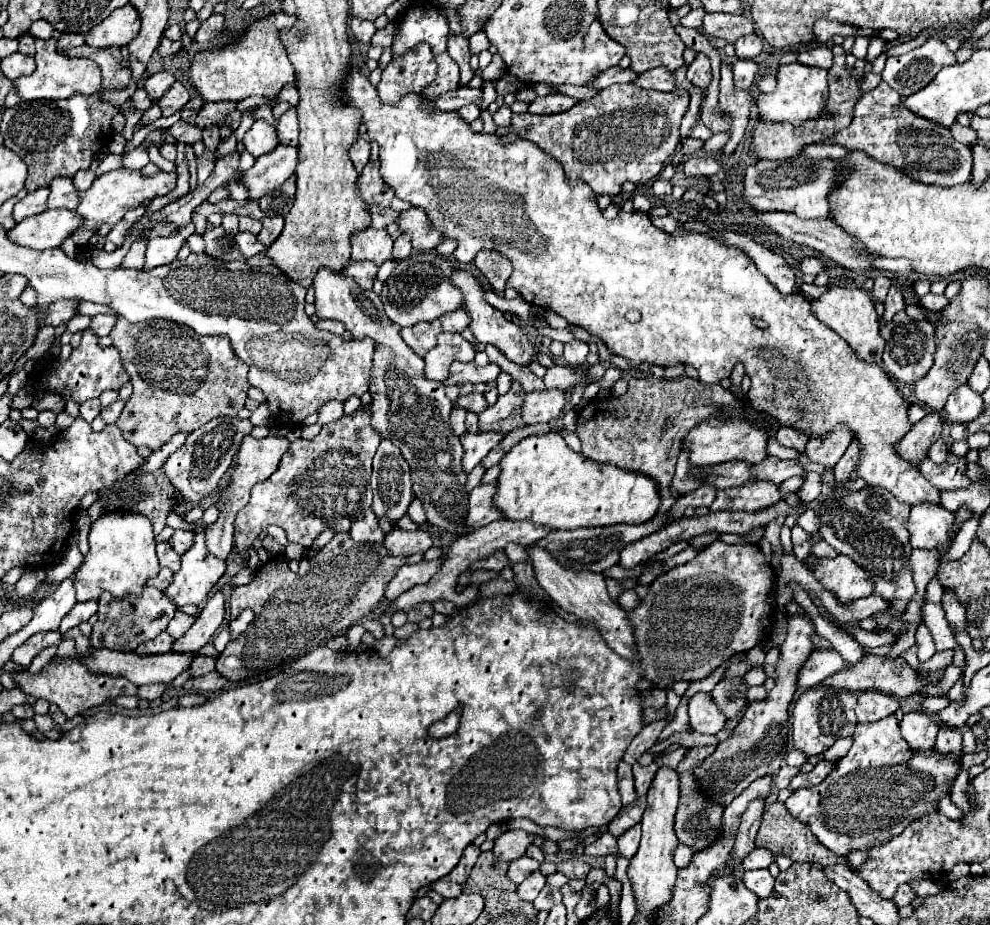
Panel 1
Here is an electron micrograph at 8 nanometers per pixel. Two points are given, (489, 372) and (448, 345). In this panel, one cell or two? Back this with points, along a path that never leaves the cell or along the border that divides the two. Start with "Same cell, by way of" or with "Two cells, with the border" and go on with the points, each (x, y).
Two cells, with the border (444, 383), (444, 380), (449, 376), (449, 369), (451, 368), (451, 365), (454, 362), (471, 362), (474, 360)

